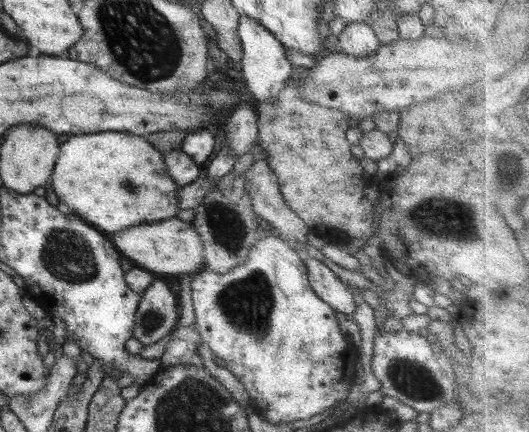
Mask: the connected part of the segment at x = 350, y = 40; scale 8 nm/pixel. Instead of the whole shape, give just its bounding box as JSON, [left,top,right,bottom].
[337,22,381,58]

